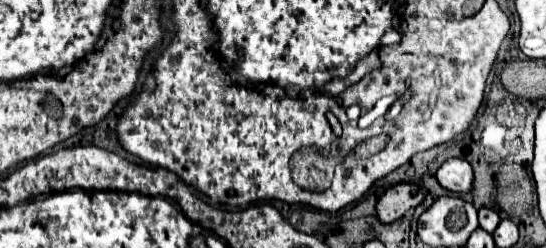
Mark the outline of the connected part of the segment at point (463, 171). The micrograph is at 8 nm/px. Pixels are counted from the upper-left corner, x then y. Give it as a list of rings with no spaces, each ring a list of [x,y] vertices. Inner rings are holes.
[[[449,158],[437,170],[437,180],[443,188],[455,194],[465,194],[473,186],[473,170],[465,158]]]

